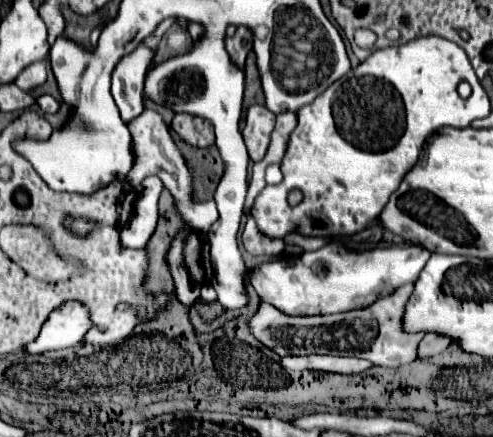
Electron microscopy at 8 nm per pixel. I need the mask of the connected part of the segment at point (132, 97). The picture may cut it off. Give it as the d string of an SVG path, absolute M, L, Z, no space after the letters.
M173 18L163 20L153 36L145 38L143 45L124 56L115 67L111 77L111 94L115 98L115 104L121 112L121 118L125 122L133 120L143 112L143 92L145 74L149 70L149 64L153 62L155 50L163 38L163 34L175 24Z

